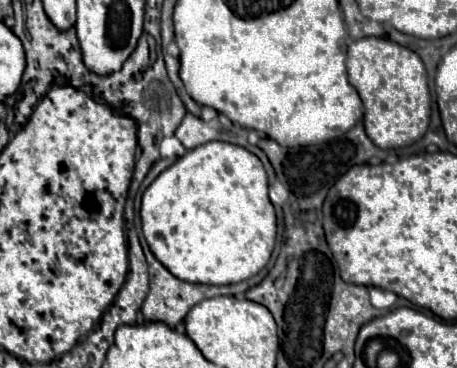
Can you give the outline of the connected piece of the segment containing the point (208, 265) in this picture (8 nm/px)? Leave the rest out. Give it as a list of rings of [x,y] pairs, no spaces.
[[[207,142],[163,170],[141,200],[141,226],[155,258],[179,276],[197,284],[235,284],[255,276],[271,258],[275,246],[275,208],[267,196],[267,174],[261,160],[229,142]]]

